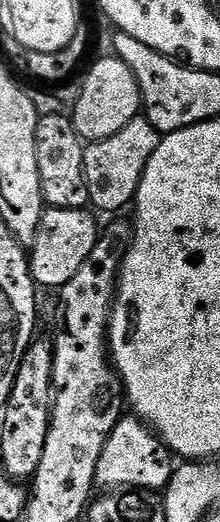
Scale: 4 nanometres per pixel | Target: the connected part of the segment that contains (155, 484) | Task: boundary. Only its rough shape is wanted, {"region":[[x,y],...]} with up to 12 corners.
{"region":[[123,415],[95,485],[162,490],[176,457],[150,425]]}

